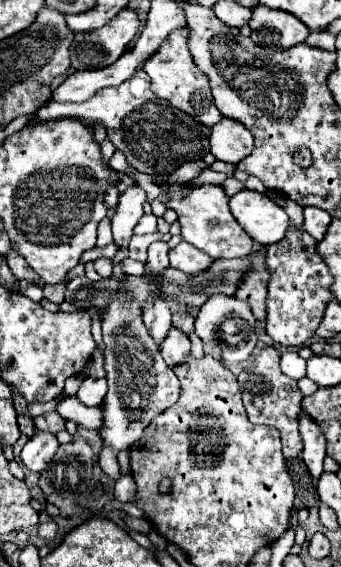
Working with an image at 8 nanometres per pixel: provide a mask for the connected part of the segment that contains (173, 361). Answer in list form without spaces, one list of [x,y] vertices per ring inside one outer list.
[[[171,327],[165,341],[161,343],[161,355],[167,361],[169,367],[179,365],[179,361],[183,361],[191,351],[191,343],[189,337],[185,333],[181,333],[179,329]]]

